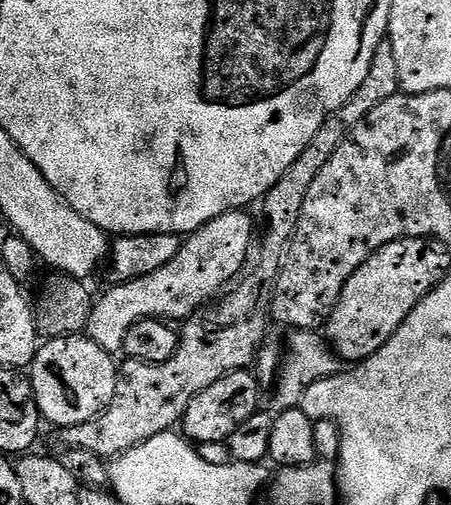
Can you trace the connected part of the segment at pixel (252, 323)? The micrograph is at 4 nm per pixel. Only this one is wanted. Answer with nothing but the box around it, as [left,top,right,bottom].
[60,38,400,458]

